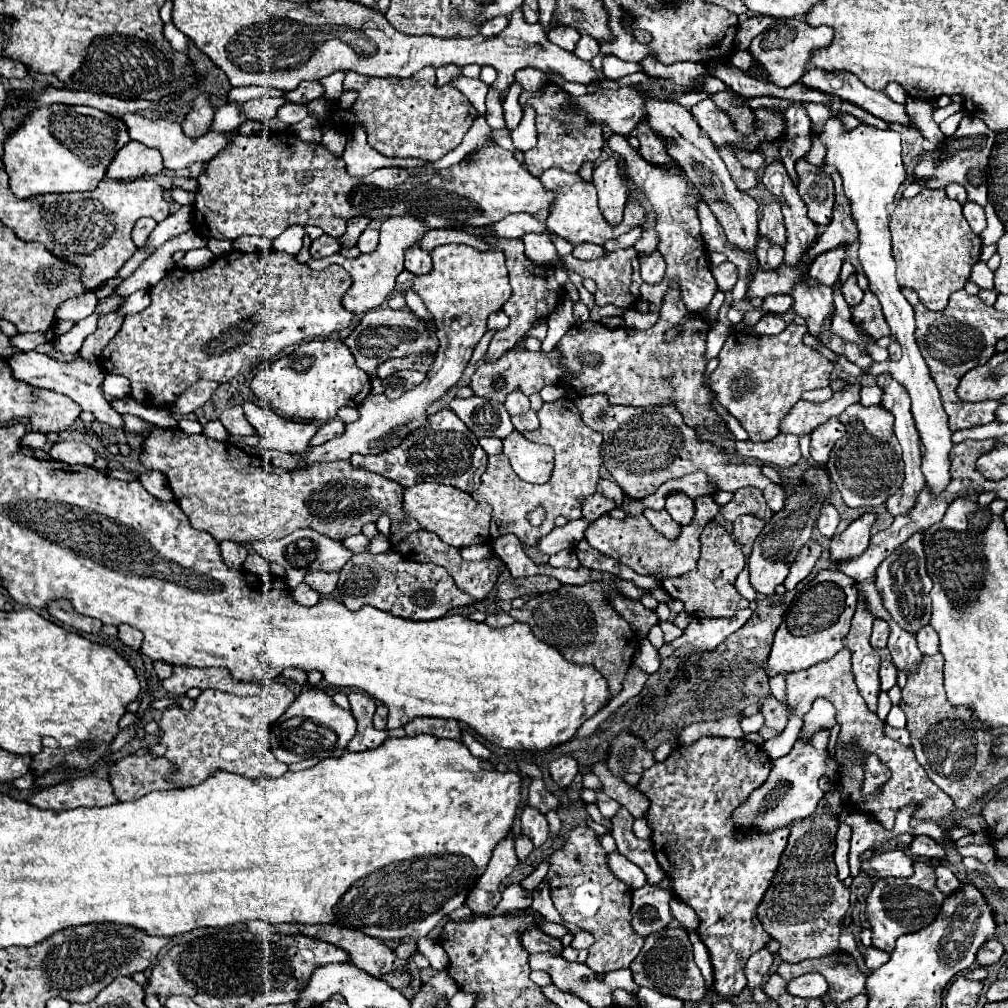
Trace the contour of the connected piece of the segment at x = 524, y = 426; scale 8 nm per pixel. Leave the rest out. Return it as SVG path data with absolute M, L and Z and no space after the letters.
M533 409L527 411L527 413L521 415L521 417L513 417L511 421L513 421L515 429L521 431L521 433L527 433L527 431L535 431L535 429L539 429L539 419L537 419L537 413L535 413Z

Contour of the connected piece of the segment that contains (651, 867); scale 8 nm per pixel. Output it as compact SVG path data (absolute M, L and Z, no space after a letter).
M621 807L611 819L611 825L613 825L611 835L617 843L617 851L625 855L629 861L633 861L635 865L639 865L651 885L657 885L663 879L663 871L653 855L653 847L647 841L641 841L633 835L631 831L633 821L635 821L633 815L625 807Z

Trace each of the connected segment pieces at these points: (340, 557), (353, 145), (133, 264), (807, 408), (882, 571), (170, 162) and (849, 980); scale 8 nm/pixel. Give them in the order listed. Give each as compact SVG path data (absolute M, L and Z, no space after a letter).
M297 529L293 531L291 535L279 539L279 541L259 541L259 543L251 543L251 547L267 561L267 563L279 563L285 567L287 575L285 575L285 581L289 585L289 589L295 589L307 571L313 571L313 569L321 569L321 571L335 571L335 569L341 569L349 557L353 555L353 551L349 551L341 541L337 539L331 539L327 535L321 535L313 529Z
M355 127L347 133L347 147L343 153L347 173L353 177L365 177L381 167L399 167L405 169L421 168L430 162L418 158L389 158L379 155L367 145L363 127Z
M181 207L177 213L169 215L165 221L161 221L153 229L153 233L149 235L149 241L143 245L143 249L137 249L137 253L123 265L123 269L119 269L117 277L127 279L127 275L133 273L141 265L143 259L151 257L155 247L161 247L167 239L171 239L175 235L181 235L181 233L185 233L189 229L191 229L191 207Z
M849 385L845 391L833 393L833 397L825 403L809 403L799 401L785 419L781 419L781 433L793 433L793 435L807 435L821 423L825 423L829 417L835 417L845 411L845 407L859 401L859 389L861 385Z
M923 531L911 535L903 545L899 545L875 571L875 585L881 595L883 607L889 611L891 619L905 631L917 633L929 623L931 617L931 599L929 591L933 581L925 569L925 553L923 553Z
M117 115L117 117L125 121L125 125L129 127L129 137L133 141L143 143L145 147L159 149L163 157L164 167L171 170L184 169L190 163L196 161L208 162L227 145L227 139L225 139L227 133L207 133L203 137L191 139L191 137L187 137L183 133L183 129L181 129L181 125L177 121L169 121L169 119L147 119L143 115Z
M837 951L837 953L821 957L821 959L801 961L797 965L783 961L779 965L777 973L785 979L799 977L803 973L821 973L829 983L829 991L821 997L823 1005L829 1005L829 1003L841 1005L843 1001L847 1001L859 993L865 993L865 981L867 981L867 975L863 975L857 969L855 959L845 951Z

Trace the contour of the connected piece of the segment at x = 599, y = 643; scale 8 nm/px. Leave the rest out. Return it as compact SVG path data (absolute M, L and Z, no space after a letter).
M589 583L581 587L563 585L559 593L531 597L523 609L513 609L511 617L519 623L529 623L539 641L555 647L571 663L593 665L605 677L611 697L615 697L621 693L621 683L633 663L639 641L629 623L609 605L607 593L611 591L613 587L603 583Z

